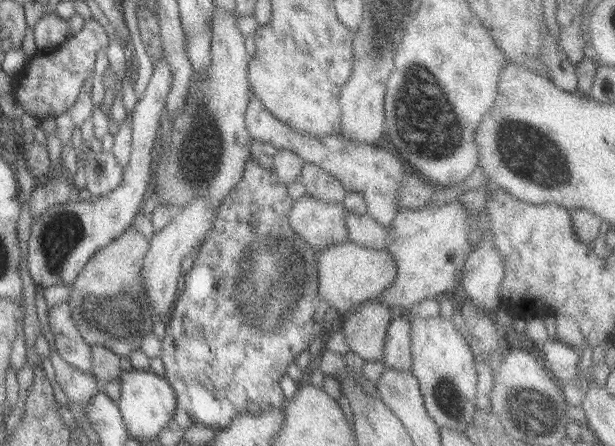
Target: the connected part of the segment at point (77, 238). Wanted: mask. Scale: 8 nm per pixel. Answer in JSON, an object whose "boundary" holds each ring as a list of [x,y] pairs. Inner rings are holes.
{"boundary":[[[161,57],[152,71],[151,78],[131,112],[130,155],[122,169],[121,182],[103,197],[74,196],[64,204],[50,206],[31,222],[25,262],[28,276],[37,286],[44,288],[72,284],[91,255],[131,226],[140,210],[145,191],[151,182],[155,160],[153,152],[155,146],[159,146],[159,116],[171,84],[171,70],[165,58]]]}

